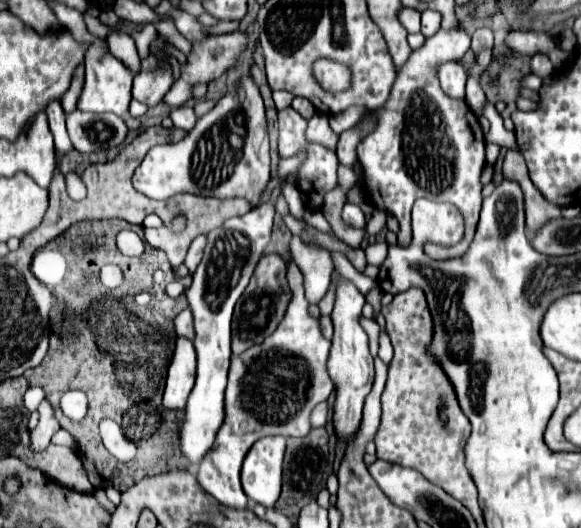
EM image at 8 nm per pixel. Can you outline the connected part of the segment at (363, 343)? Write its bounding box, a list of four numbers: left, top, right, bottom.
[328,276,374,440]

